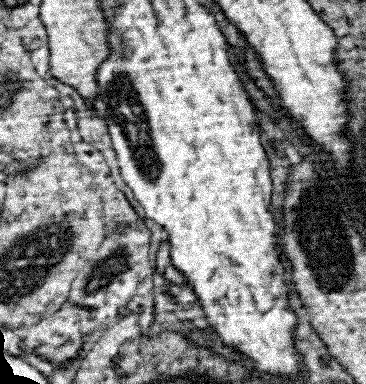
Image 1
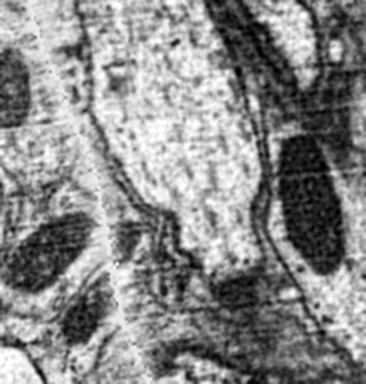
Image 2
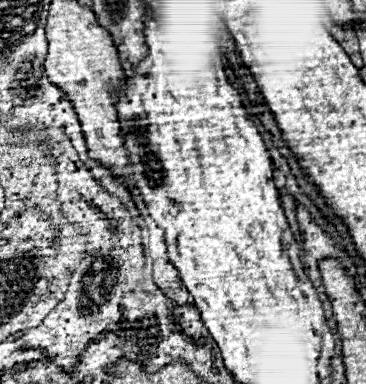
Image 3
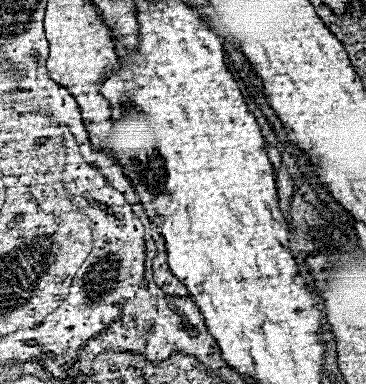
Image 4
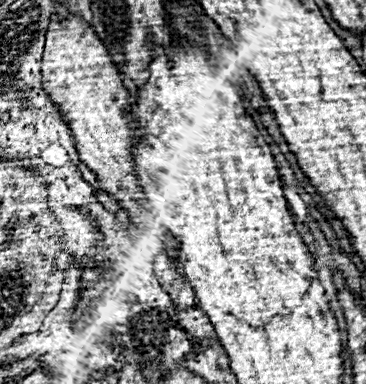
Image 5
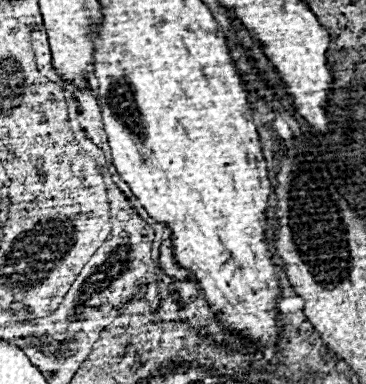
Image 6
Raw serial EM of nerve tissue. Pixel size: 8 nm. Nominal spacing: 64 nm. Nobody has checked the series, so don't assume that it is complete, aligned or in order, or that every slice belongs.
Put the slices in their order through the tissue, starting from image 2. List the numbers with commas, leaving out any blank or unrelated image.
2, 6, 1, 4, 3, 5

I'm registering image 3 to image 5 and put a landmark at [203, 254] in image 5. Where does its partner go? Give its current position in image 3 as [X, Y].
[200, 259]

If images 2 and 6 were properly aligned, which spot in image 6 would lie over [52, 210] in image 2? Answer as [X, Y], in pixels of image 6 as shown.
[49, 201]

